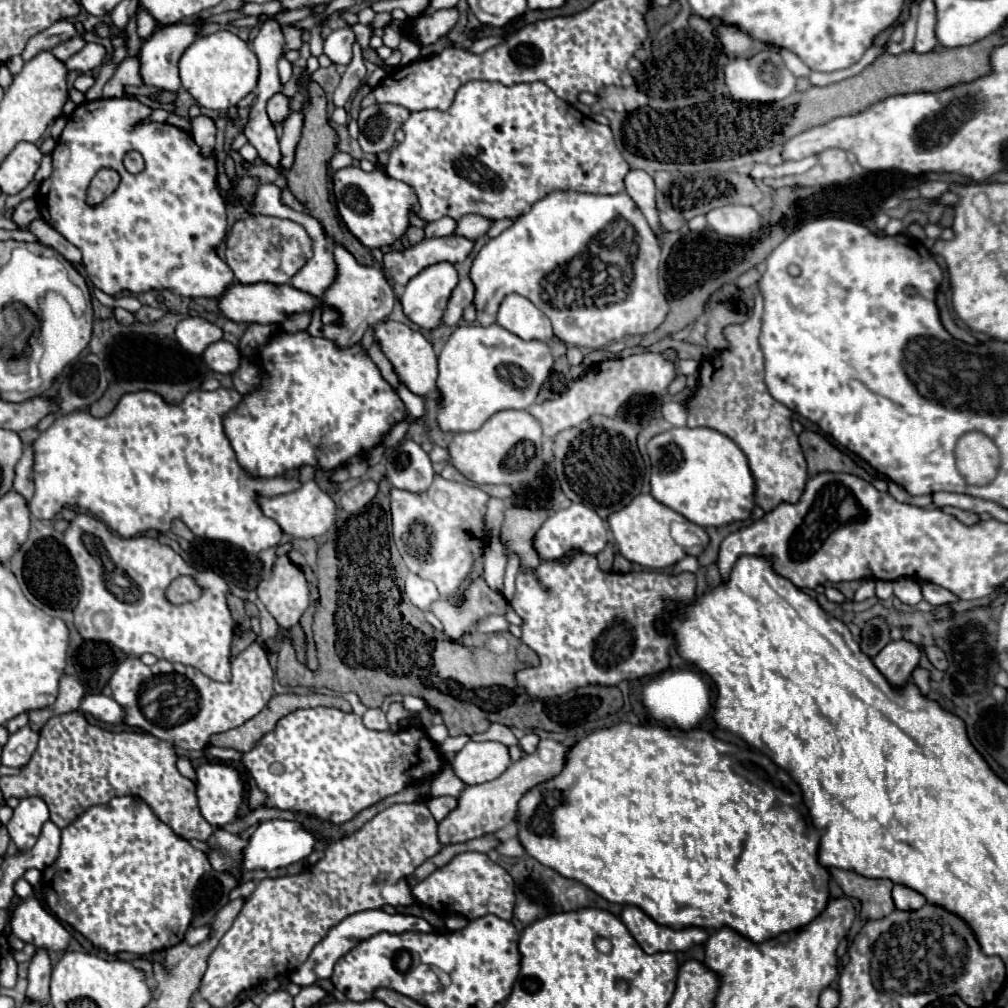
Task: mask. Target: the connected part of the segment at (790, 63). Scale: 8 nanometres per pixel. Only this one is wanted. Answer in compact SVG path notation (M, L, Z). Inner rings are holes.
M781 49L781 57L783 57L787 69L789 69L795 77L809 77L809 75L811 75L811 69L809 69L795 53L791 53L791 51L787 51L787 49Z

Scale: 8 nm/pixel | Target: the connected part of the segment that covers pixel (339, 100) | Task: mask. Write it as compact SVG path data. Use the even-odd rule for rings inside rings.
M355 43L353 45L353 61L347 65L347 71L341 77L339 87L335 89L333 103L337 107L343 107L349 101L349 97L359 89L363 79L365 79L365 65L363 65L363 57L361 57L361 47Z

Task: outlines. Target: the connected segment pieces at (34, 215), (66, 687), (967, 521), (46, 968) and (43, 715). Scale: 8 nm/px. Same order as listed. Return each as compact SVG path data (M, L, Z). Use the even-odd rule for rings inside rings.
M25 199L25 201L21 201L21 203L17 205L17 209L15 209L13 221L15 221L21 229L25 229L25 227L27 227L31 221L35 221L35 219L41 219L35 199Z
M63 675L59 681L59 697L53 705L53 713L61 715L61 713L69 713L69 711L77 711L79 709L79 699L83 699L85 689L83 685L71 677L71 675Z
M943 507L945 513L949 515L955 515L963 525L967 527L973 527L975 523L979 523L979 515L977 513L971 513L971 511L961 511L961 509L955 509L955 507Z
M37 949L35 957L31 959L31 965L29 965L29 985L27 985L27 999L31 1003L37 1003L37 1005L43 1005L47 1007L49 1005L49 979L51 979L51 963L49 963L49 957L47 957L47 951L45 949Z
M51 707L49 709L41 709L41 711L31 711L29 713L29 727L33 731L39 731L49 717L51 717Z

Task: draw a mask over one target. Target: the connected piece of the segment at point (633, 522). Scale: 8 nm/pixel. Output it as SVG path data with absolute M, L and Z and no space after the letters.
M637 495L627 507L613 513L607 519L607 525L609 525L609 529L613 533L613 539L615 539L619 551L621 551L621 555L625 559L629 559L631 563L637 563L637 565L641 565L645 569L667 569L667 567L679 563L687 555L687 551L683 547L679 547L671 537L669 529L671 529L673 521L687 523L693 531L697 531L697 535L703 539L703 543L709 543L709 537L707 537L707 533L703 529L695 527L683 515L679 515L673 509L669 509L667 505L659 503L651 495Z

